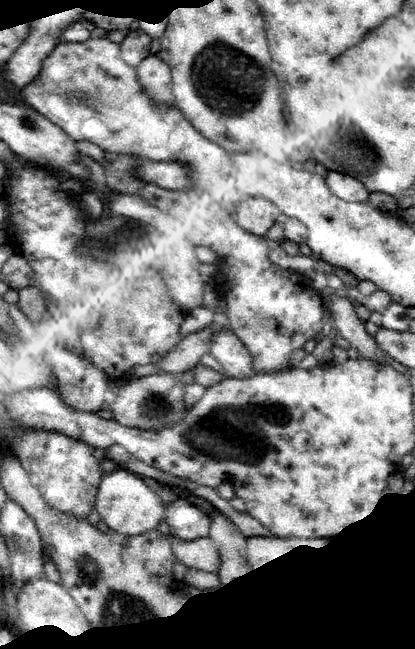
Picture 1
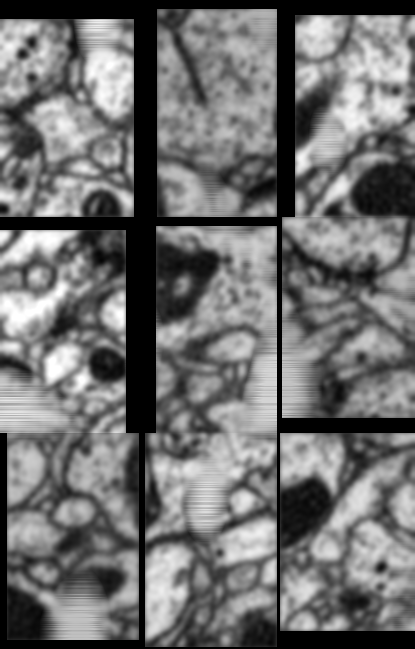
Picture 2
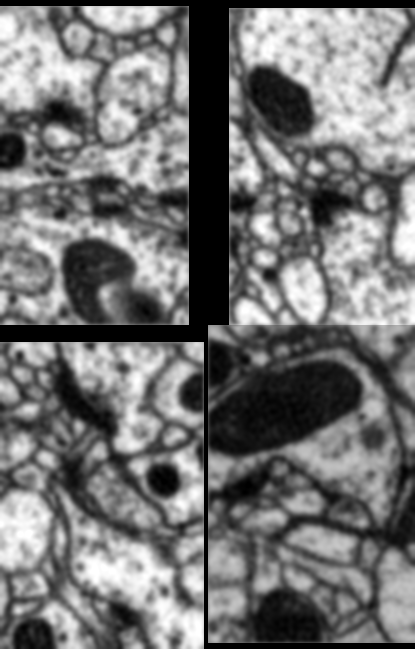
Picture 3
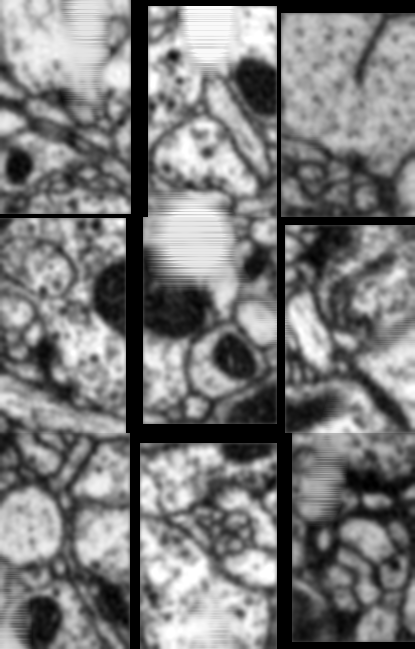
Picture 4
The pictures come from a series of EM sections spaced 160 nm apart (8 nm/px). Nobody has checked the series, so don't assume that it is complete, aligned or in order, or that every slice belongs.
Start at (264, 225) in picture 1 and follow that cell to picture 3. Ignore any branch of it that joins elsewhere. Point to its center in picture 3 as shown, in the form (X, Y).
(305, 290)

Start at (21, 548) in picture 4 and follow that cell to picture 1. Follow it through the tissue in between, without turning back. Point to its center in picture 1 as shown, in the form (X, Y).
(125, 503)

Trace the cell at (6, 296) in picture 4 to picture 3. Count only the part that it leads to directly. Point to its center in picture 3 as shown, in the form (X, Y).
(28, 346)

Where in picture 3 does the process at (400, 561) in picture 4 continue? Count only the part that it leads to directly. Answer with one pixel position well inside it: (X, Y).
(361, 583)

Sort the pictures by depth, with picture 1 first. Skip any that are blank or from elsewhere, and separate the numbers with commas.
1, 2, 3, 4

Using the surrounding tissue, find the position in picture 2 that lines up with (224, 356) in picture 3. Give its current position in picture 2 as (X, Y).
(56, 567)

